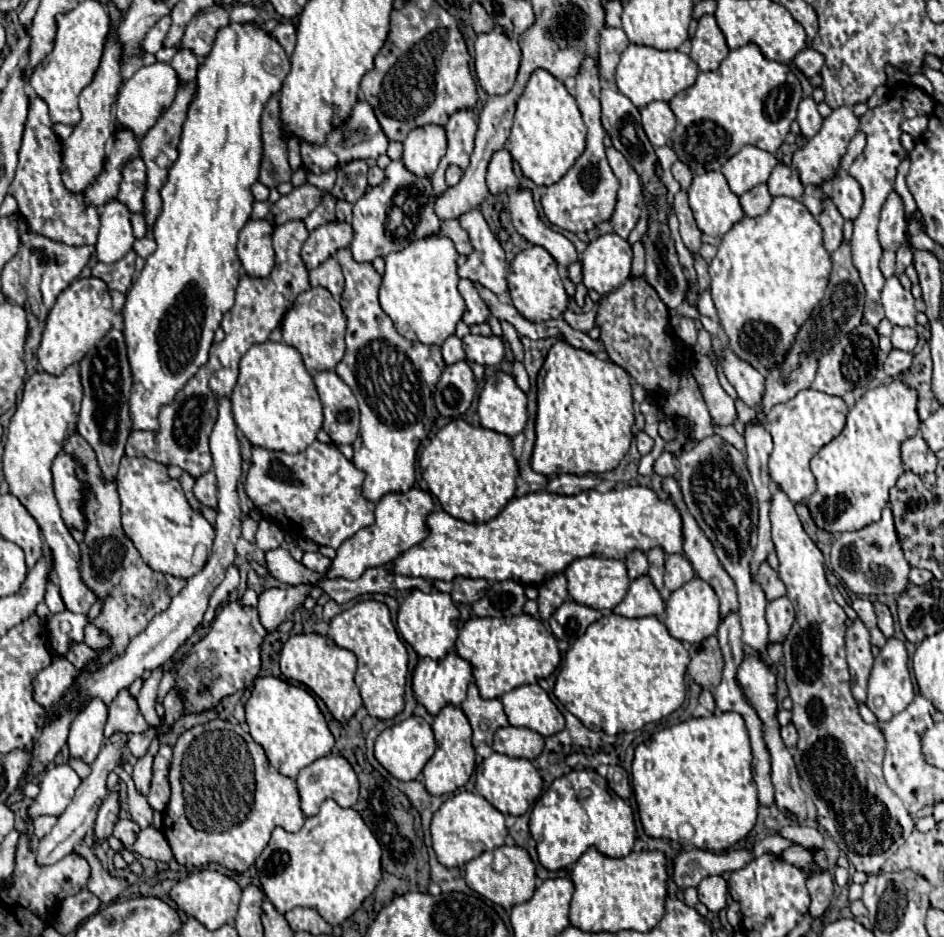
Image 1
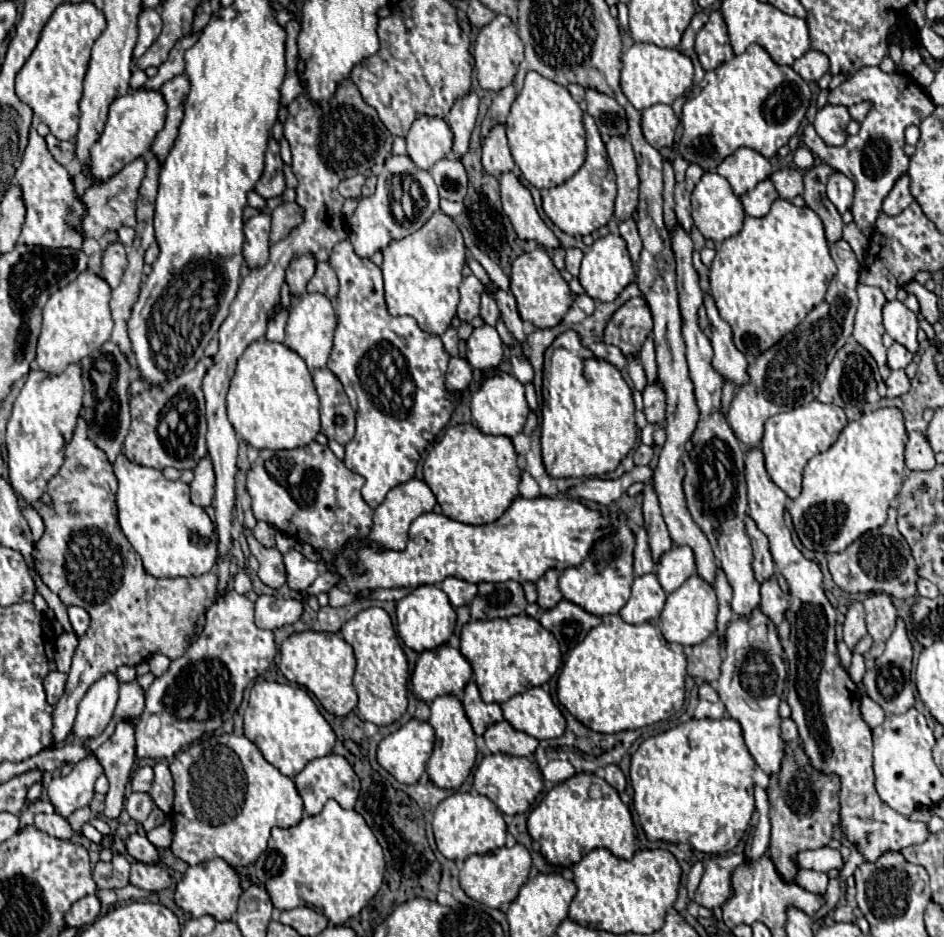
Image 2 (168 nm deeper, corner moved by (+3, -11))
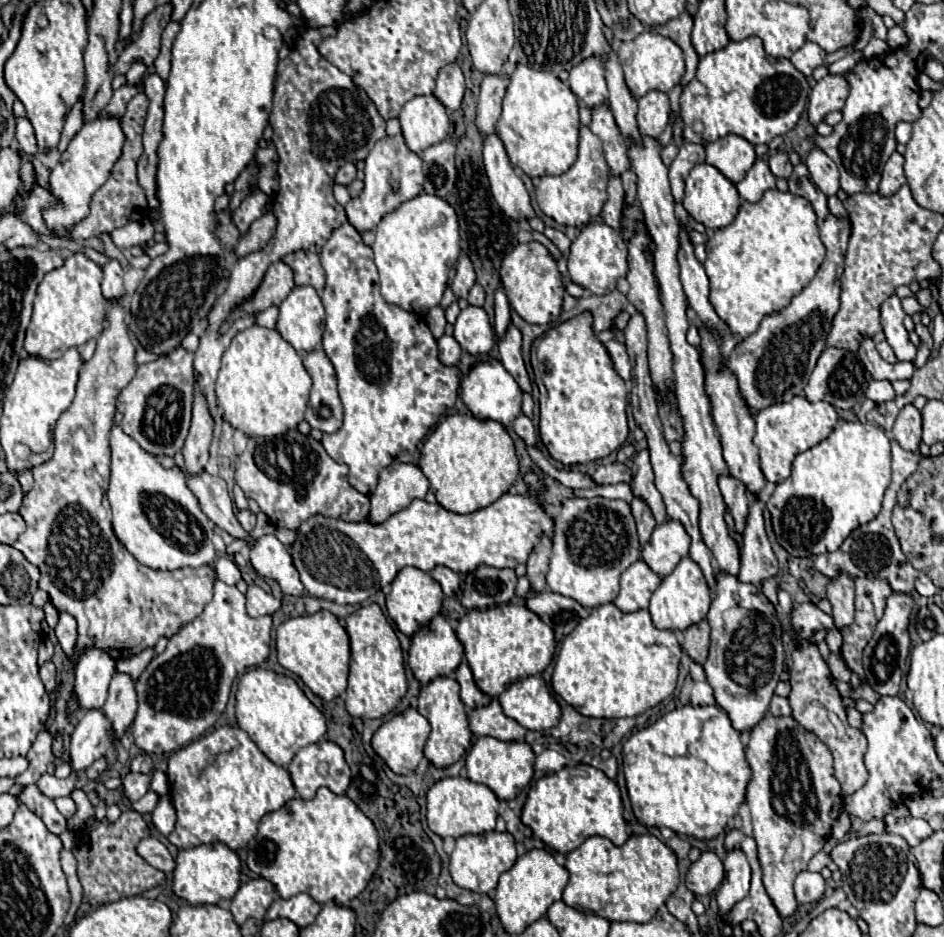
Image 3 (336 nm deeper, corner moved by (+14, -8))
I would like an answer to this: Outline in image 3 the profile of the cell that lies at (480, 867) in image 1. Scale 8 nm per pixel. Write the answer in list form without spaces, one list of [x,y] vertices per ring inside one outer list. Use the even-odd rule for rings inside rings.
[[[488,831],[482,835],[460,835],[456,839],[456,847],[450,855],[450,875],[452,881],[464,889],[470,889],[474,893],[490,893],[496,889],[498,877],[502,871],[508,871],[516,863],[518,855],[514,849],[514,837],[504,831]]]

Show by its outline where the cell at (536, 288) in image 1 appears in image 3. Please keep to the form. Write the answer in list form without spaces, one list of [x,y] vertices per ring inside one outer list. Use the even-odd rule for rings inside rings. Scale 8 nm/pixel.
[[[530,241],[524,245],[516,245],[514,251],[504,257],[500,267],[500,277],[502,277],[502,285],[510,301],[510,307],[524,321],[532,325],[548,325],[558,321],[562,313],[564,283],[562,283],[562,275],[558,271],[556,259],[550,255],[550,251],[542,243]]]

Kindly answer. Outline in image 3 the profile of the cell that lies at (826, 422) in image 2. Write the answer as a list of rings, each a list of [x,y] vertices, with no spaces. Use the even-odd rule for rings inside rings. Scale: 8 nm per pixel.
[[[794,397],[788,403],[774,403],[756,415],[754,443],[760,449],[760,467],[768,481],[780,483],[790,475],[792,461],[798,453],[824,441],[838,421],[836,409],[826,403],[810,403],[806,397]]]

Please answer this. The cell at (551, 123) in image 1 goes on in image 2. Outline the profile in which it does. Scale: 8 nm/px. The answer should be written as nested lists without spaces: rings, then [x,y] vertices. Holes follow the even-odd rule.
[[[527,72],[523,90],[507,116],[507,138],[511,156],[531,186],[539,190],[559,186],[581,168],[585,162],[585,128],[581,116],[583,110],[571,98],[567,88],[537,72]]]

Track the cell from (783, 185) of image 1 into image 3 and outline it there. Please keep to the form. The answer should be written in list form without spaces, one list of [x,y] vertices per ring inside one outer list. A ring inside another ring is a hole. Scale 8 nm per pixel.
[[[778,151],[778,153],[770,155],[768,163],[770,163],[770,169],[772,169],[772,173],[774,173],[776,177],[788,179],[788,177],[792,175],[792,163],[790,163],[786,151]]]

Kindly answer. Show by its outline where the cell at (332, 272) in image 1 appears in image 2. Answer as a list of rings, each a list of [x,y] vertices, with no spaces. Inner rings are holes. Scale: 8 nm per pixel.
[[[317,262],[317,272],[315,276],[309,280],[307,284],[307,292],[321,292],[325,294],[329,300],[333,300],[339,292],[339,282],[337,282],[337,274],[335,270],[327,264],[327,262]]]

